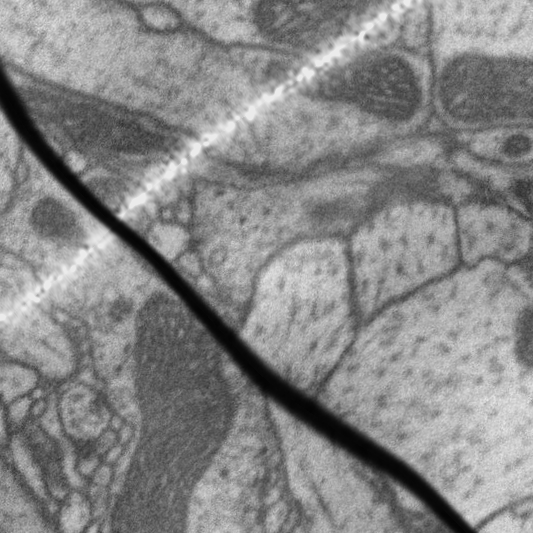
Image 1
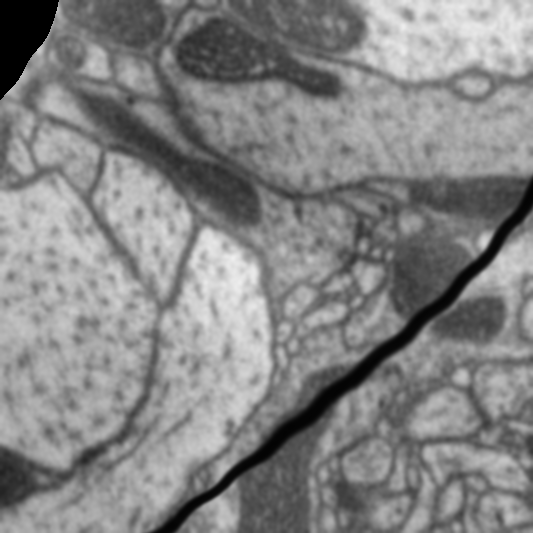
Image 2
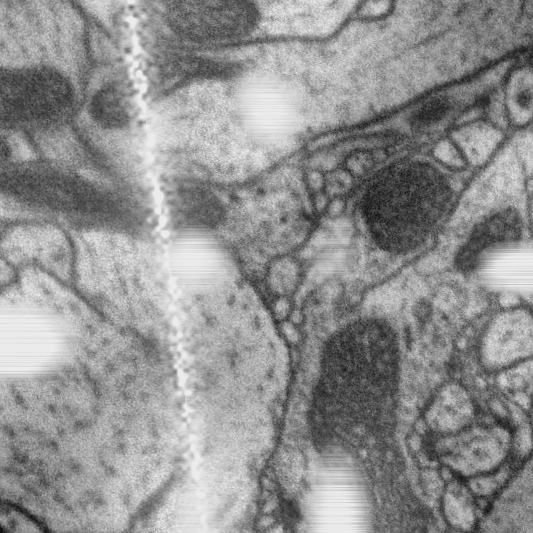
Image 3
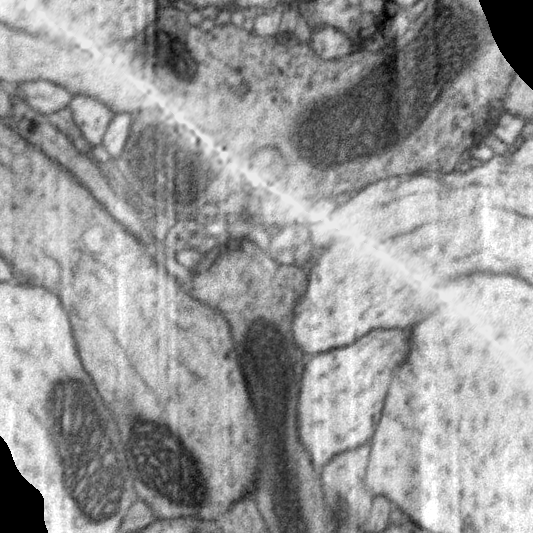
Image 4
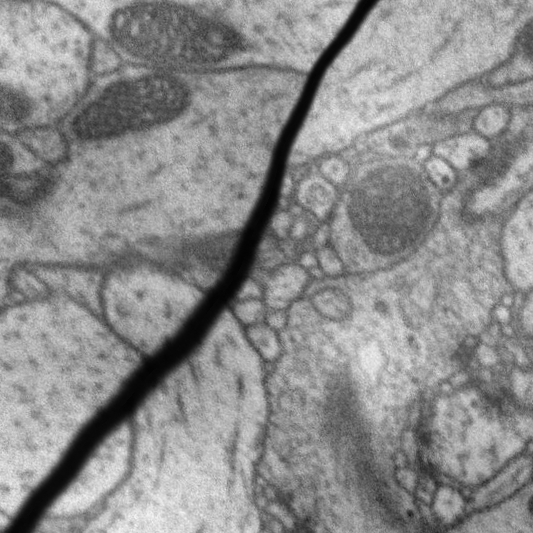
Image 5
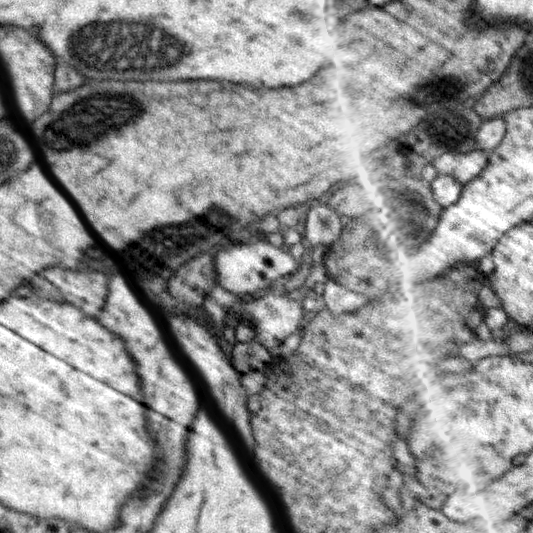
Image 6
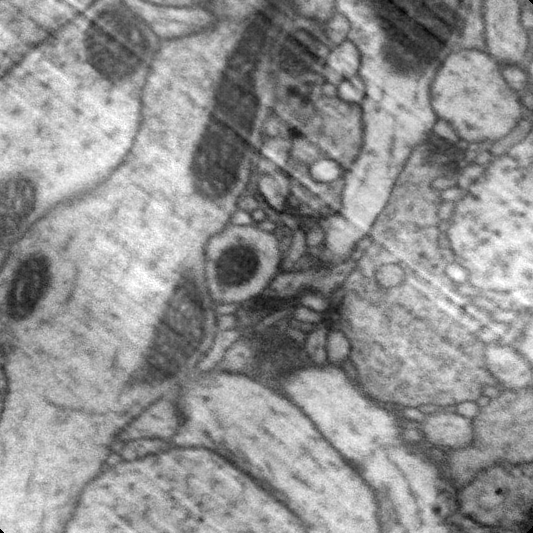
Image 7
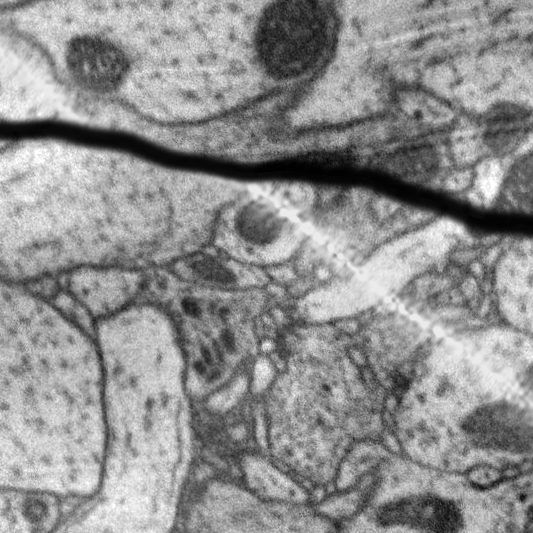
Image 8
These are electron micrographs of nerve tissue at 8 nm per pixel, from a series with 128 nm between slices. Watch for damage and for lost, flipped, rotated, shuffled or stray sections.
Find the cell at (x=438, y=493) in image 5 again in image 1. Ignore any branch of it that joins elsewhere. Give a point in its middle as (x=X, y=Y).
(x=75, y=515)

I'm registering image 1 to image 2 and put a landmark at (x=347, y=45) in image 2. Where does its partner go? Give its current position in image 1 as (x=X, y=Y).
(x=276, y=31)

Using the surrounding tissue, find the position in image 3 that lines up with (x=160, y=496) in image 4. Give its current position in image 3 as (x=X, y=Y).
(x=111, y=83)

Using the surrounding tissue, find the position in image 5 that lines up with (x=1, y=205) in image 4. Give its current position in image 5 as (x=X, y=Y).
(x=418, y=29)

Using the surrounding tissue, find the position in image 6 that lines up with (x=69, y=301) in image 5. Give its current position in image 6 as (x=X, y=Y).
(x=61, y=290)

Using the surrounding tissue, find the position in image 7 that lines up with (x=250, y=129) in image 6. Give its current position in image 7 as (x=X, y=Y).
(x=151, y=166)

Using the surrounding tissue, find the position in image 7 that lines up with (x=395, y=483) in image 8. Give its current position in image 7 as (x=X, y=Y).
(x=514, y=342)

